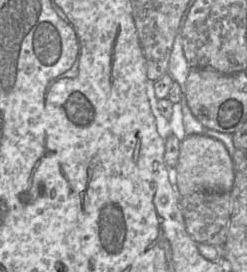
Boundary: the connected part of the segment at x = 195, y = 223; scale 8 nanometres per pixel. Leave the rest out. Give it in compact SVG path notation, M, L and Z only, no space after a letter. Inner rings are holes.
M230 193L180 196L180 207L186 230L195 242L223 247L231 218Z

